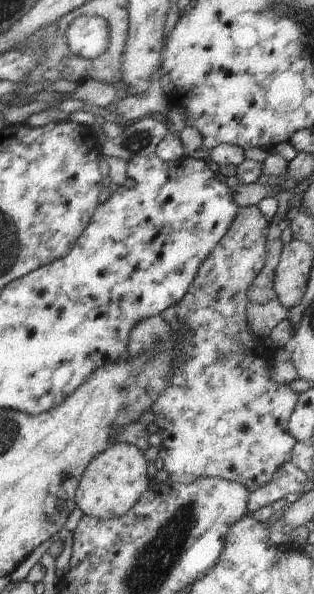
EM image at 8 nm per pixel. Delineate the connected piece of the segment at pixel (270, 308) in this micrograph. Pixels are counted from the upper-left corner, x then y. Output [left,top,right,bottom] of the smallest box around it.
[248,299,288,340]

